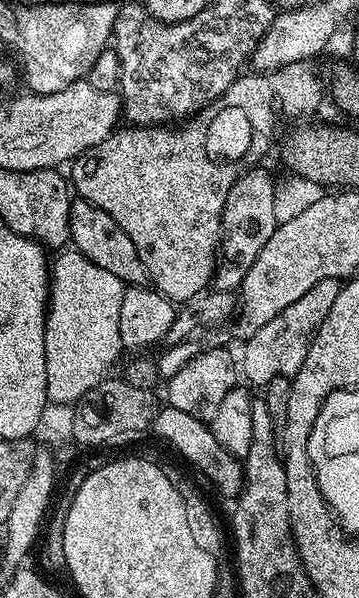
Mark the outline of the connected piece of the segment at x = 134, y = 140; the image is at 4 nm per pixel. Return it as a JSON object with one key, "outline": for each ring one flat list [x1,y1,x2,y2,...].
{"outline":[[301,60,300,62,286,64,283,68,271,68,269,72,253,74,254,76,239,75,238,79,232,82,232,86,223,96,216,97,205,108,199,108,185,122,179,123,177,126,126,126,126,129,123,127,121,130,115,130,108,138,104,138,104,142,100,142,91,148,85,148,69,165,68,180,72,185,73,191,79,197,94,204,95,207,106,211,116,220,117,226,120,226,128,234,133,245,136,246,136,252,140,256,140,262,144,264,149,283,162,295,167,296,168,299,175,302,193,300,195,296,202,295,203,292,211,287,216,261,220,255,222,211,224,210,224,202,228,198,228,190,232,190,232,186,236,183,239,176,247,168,257,165,261,161,258,159,269,150,270,143,274,140,274,100,279,100,282,103,282,112,286,116,306,116,302,118,310,118,313,117,310,115,321,106,322,80,314,73,314,66,313,63]]}

